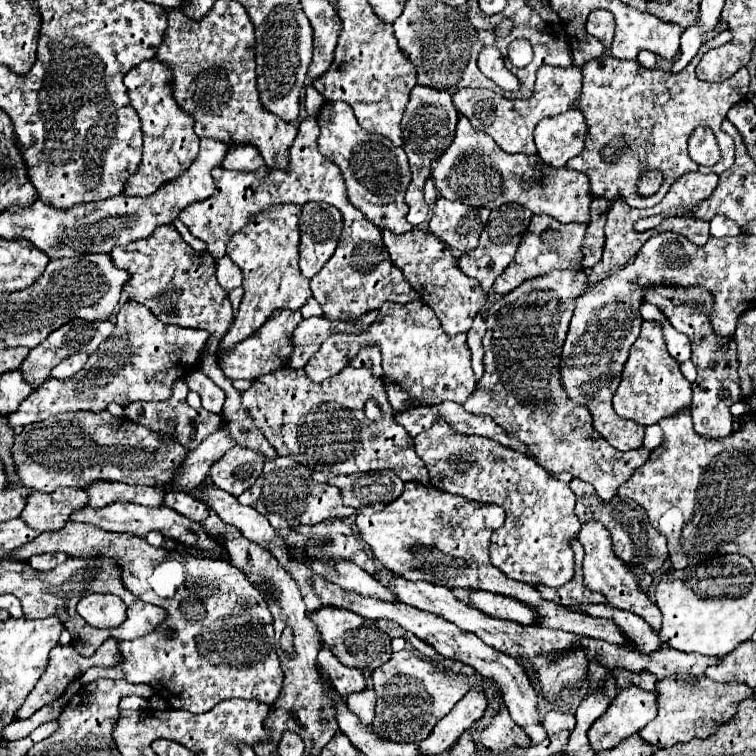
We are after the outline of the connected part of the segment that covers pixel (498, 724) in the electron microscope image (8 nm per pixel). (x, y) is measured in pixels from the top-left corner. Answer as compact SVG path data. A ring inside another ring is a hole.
M498 698L498 702L500 702L500 708L492 716L492 722L478 732L480 744L496 752L500 752L502 748L508 748L510 744L530 746L530 736L526 736L526 732L522 732L522 728L514 724L514 720L508 714L508 708L504 706L504 700Z

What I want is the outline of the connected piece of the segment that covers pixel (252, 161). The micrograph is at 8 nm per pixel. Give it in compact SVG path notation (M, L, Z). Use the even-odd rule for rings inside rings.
M234 146L226 154L226 160L222 162L222 168L226 170L238 170L238 172L254 172L264 166L264 160L254 146Z

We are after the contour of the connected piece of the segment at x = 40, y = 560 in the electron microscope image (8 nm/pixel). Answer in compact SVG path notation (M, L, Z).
M56 552L56 554L40 554L40 556L32 556L28 560L28 564L38 570L38 572L48 572L48 570L54 570L60 562L64 562L68 556L62 554L62 552Z

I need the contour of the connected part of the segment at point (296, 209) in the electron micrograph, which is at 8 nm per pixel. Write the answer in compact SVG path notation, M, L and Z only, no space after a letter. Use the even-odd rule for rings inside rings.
M278 204L268 208L266 212L260 212L242 232L236 232L226 248L226 254L232 258L232 262L242 270L244 274L244 298L236 312L234 324L226 332L226 336L220 342L222 348L232 348L234 342L244 340L246 336L254 334L274 310L290 308L298 310L310 296L310 282L302 276L298 268L298 246L300 246L300 234L298 234L298 216L302 212L302 206L296 204Z

